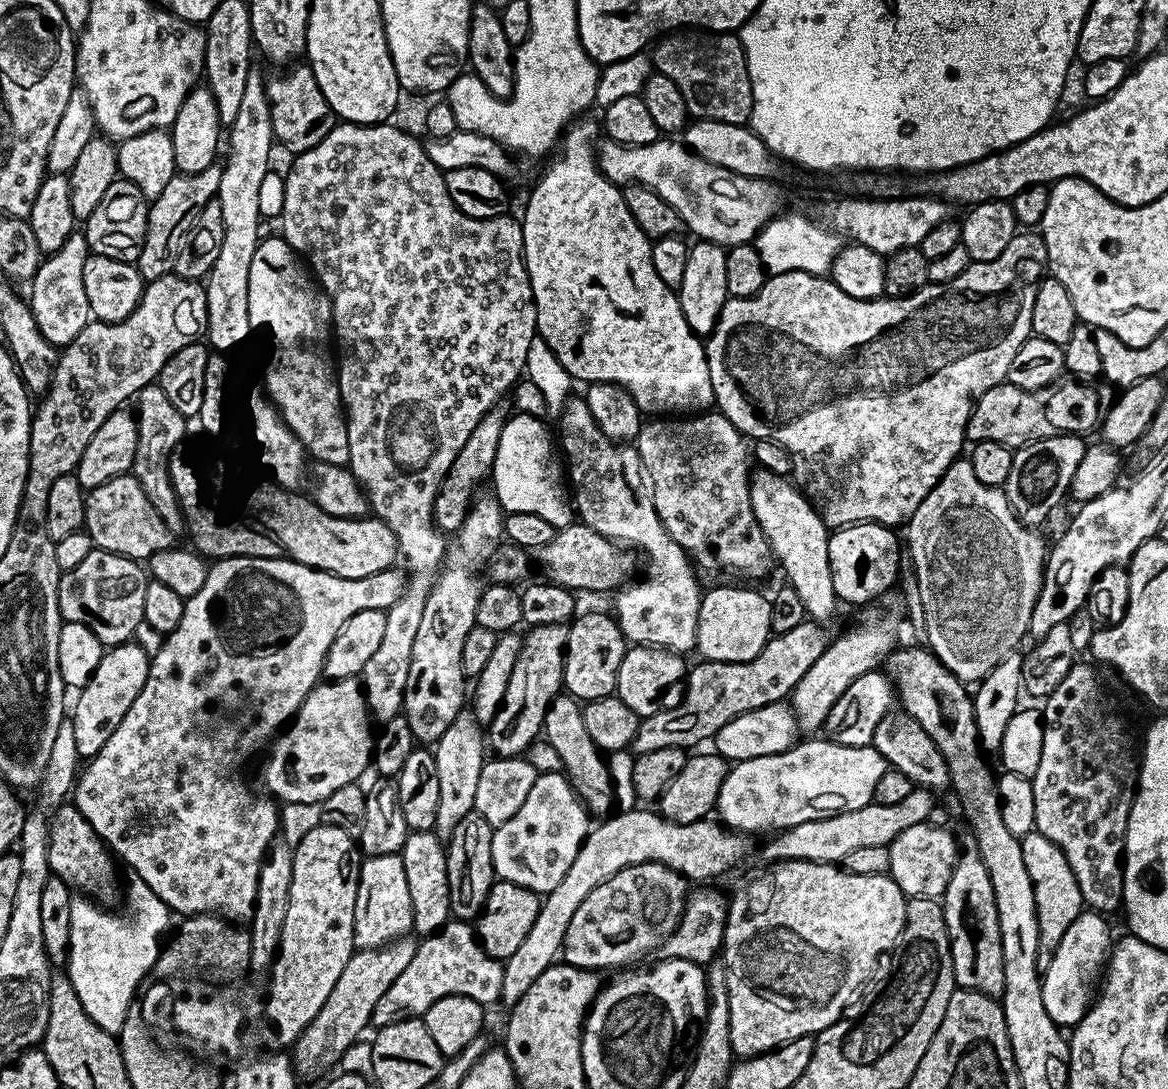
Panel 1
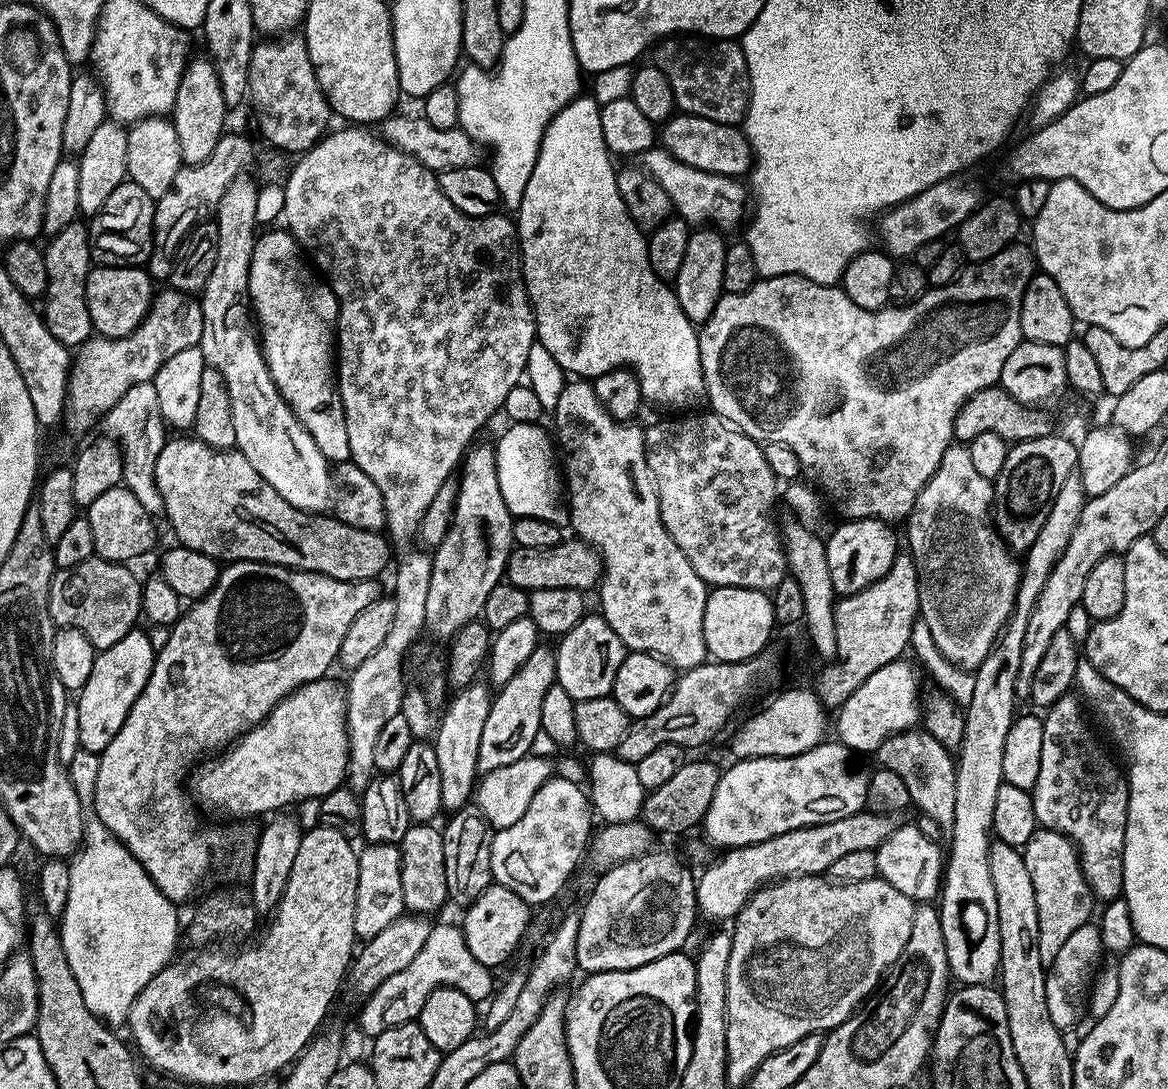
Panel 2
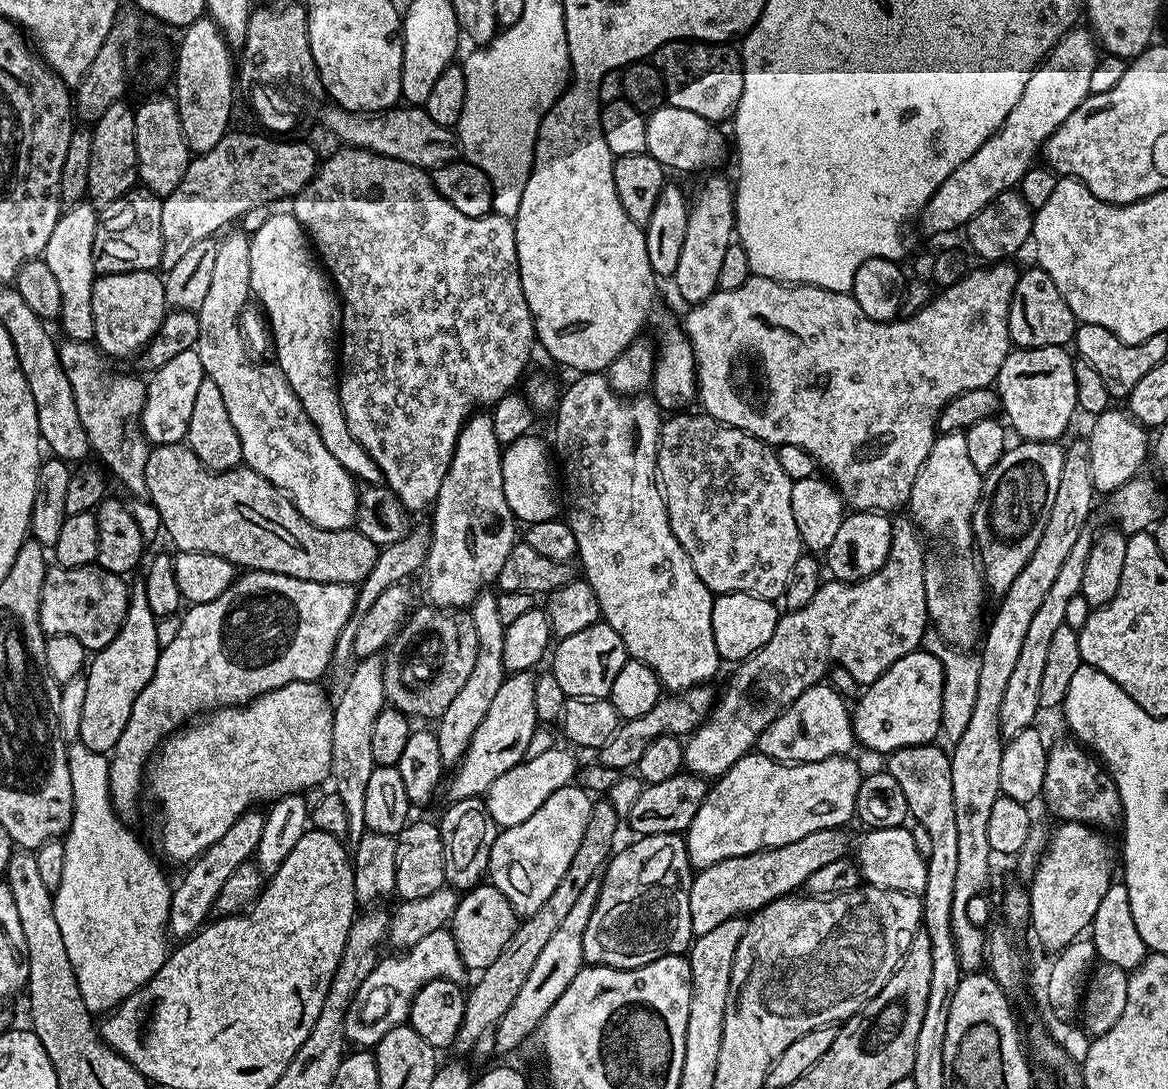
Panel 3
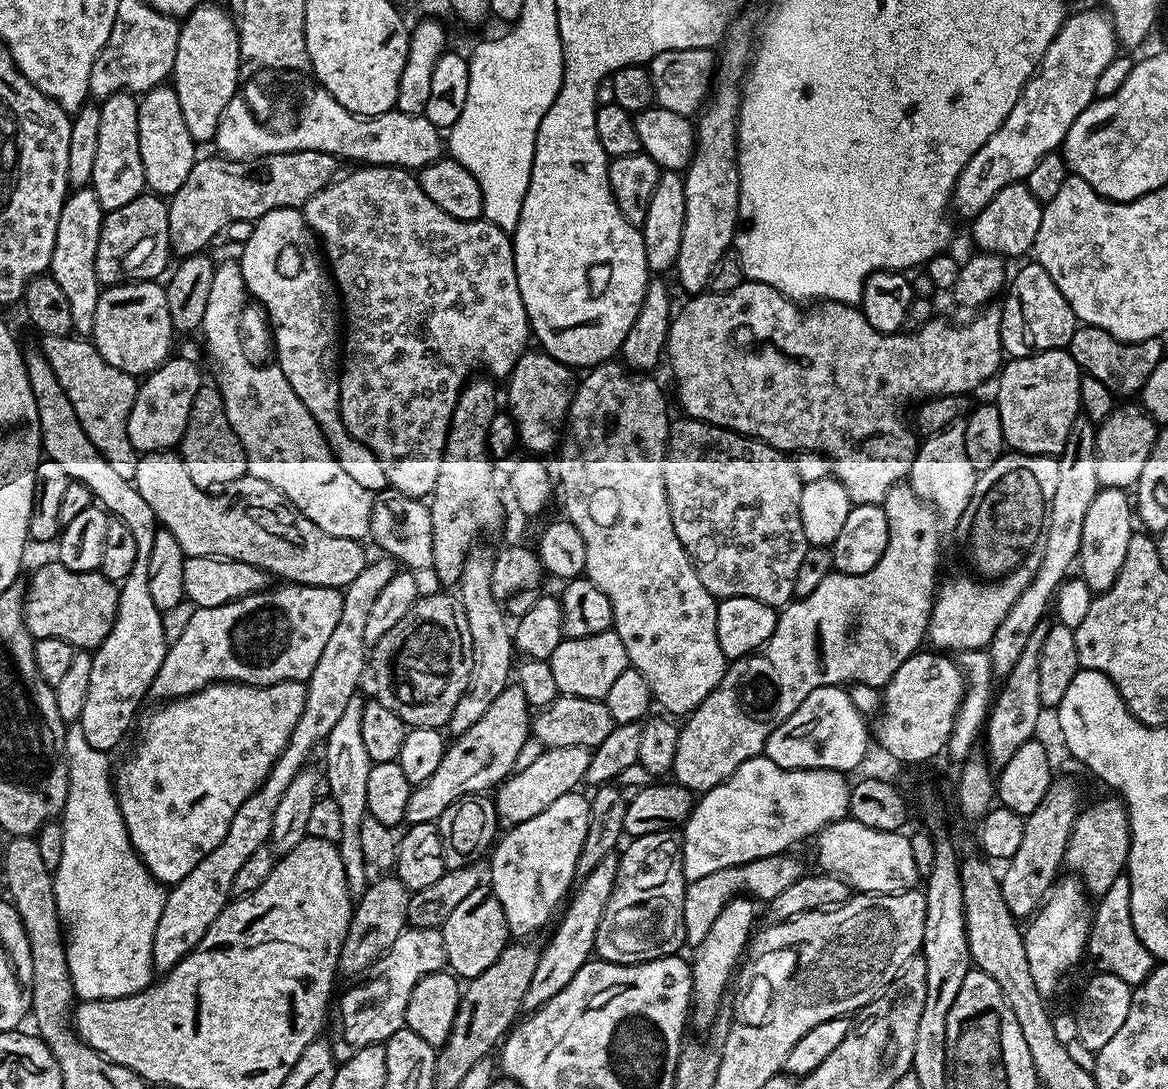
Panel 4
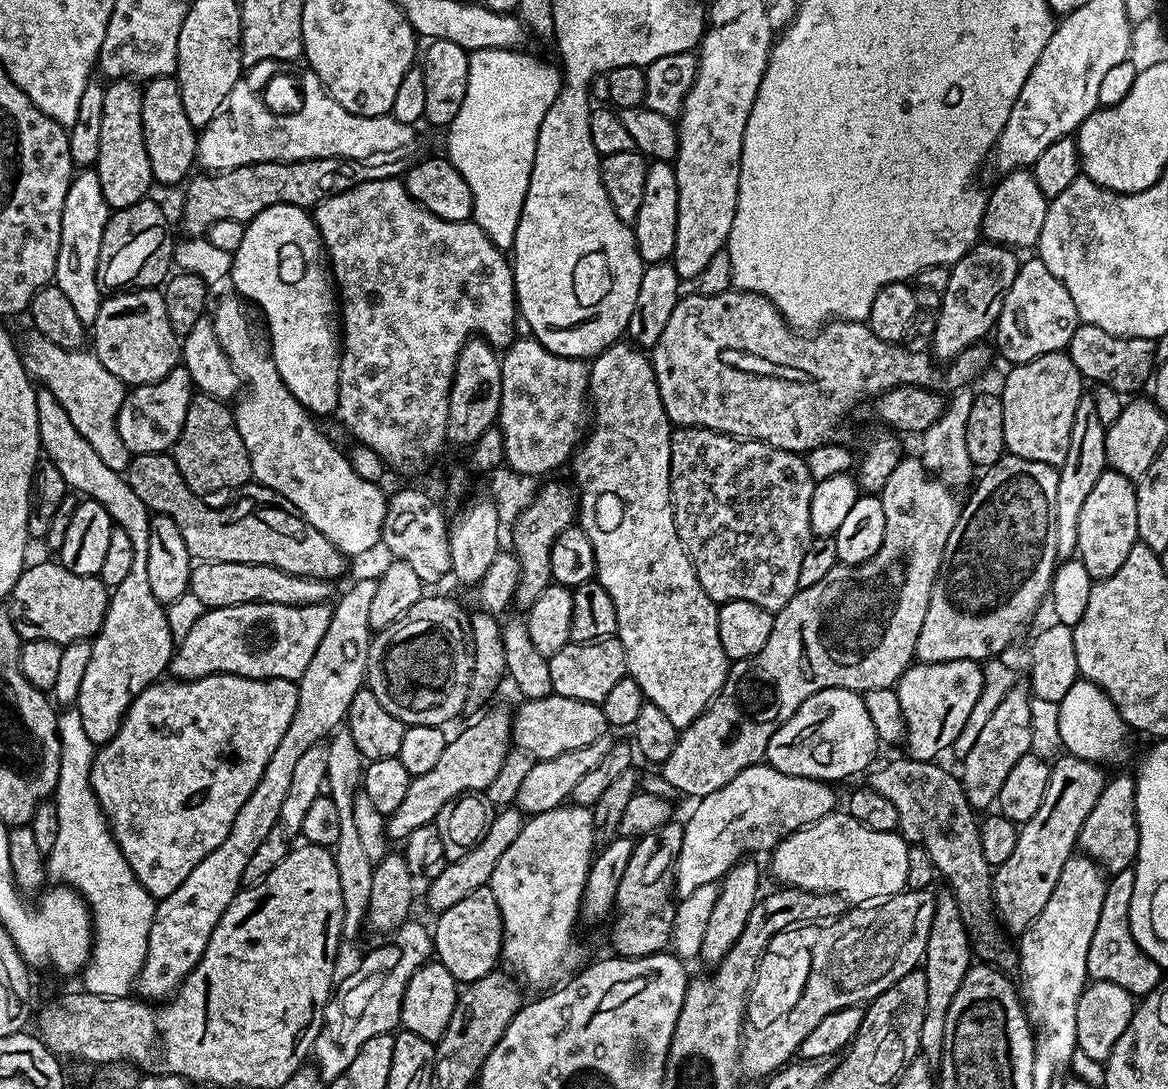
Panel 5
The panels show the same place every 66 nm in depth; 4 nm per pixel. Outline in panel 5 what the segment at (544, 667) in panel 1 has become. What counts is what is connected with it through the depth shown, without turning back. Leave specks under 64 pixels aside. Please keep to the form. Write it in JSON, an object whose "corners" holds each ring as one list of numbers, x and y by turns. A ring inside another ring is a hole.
{"corners":[[492,708,485,716,478,717,469,728,462,729,456,737,453,735,449,739,448,745,442,750,442,758,438,758,436,765,426,774,412,778,410,790,406,790,402,802,398,802,398,806,391,816,387,817,386,835,389,841,403,842,407,840,410,834,414,834,414,830,418,830,418,826,433,823,442,810,442,806,446,806,446,802,465,794,483,793,494,781,498,770,502,769,502,764,506,761,512,744,512,718,513,713,511,711,507,712,504,708]]}

